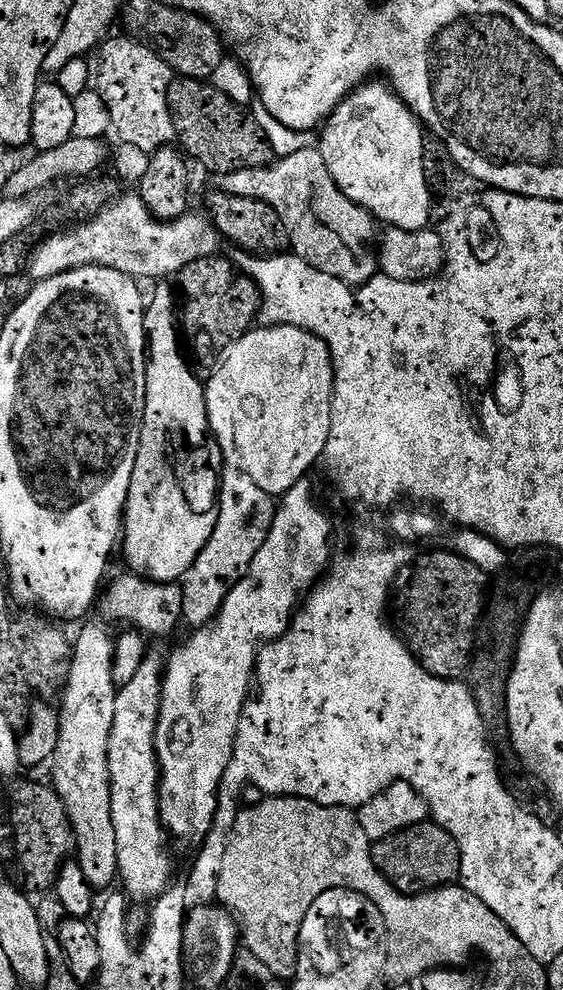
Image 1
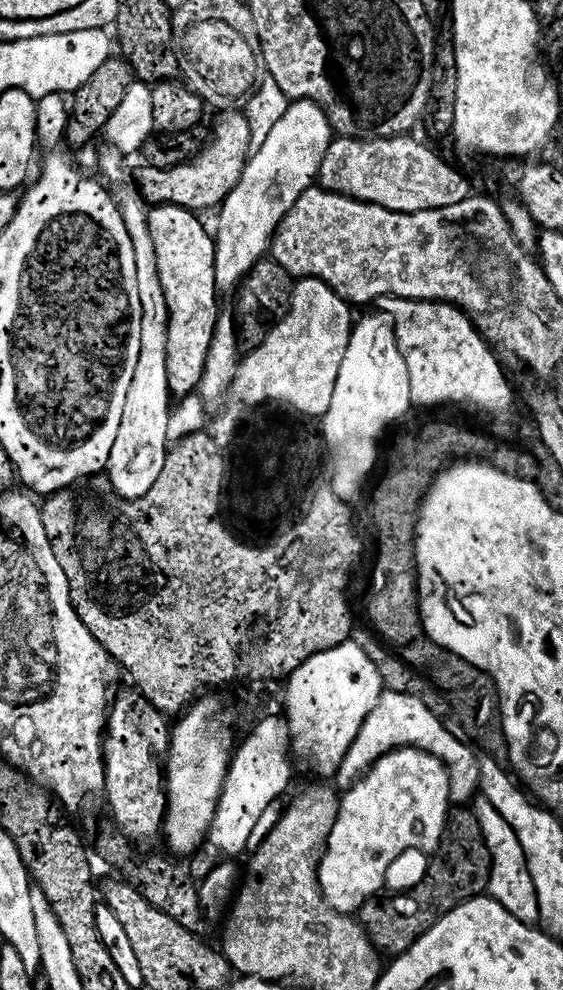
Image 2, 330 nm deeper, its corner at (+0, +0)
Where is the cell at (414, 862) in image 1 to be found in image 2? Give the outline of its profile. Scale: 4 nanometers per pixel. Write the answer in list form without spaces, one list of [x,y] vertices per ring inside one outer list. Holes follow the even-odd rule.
[[[464,806],[456,809],[448,813],[444,841],[431,857],[428,872],[420,884],[403,893],[402,898],[394,899],[396,901],[388,909],[384,909],[380,898],[370,899],[360,908],[360,923],[372,937],[377,952],[385,957],[395,958],[409,951],[443,916],[488,892],[488,883],[492,877],[492,855],[484,841],[482,826],[475,811]]]

